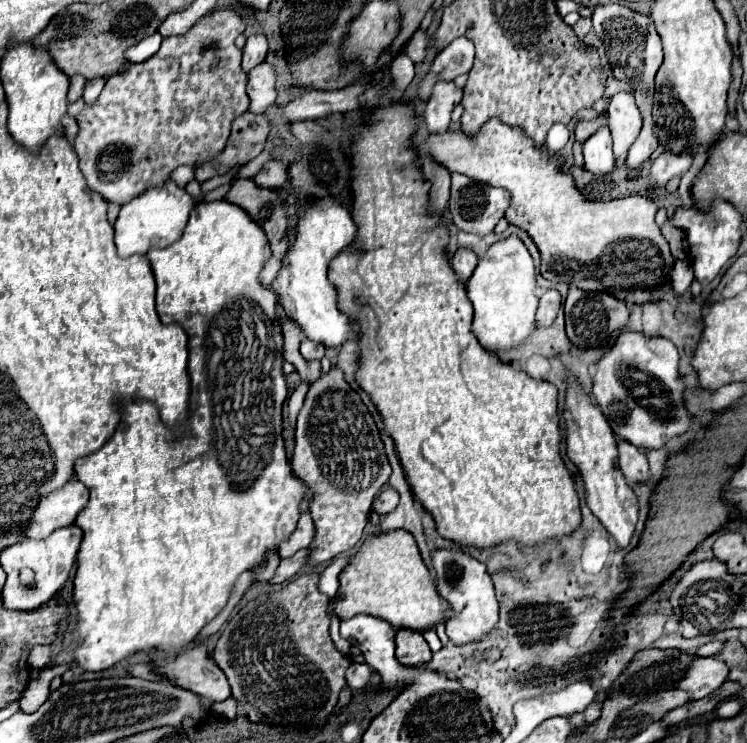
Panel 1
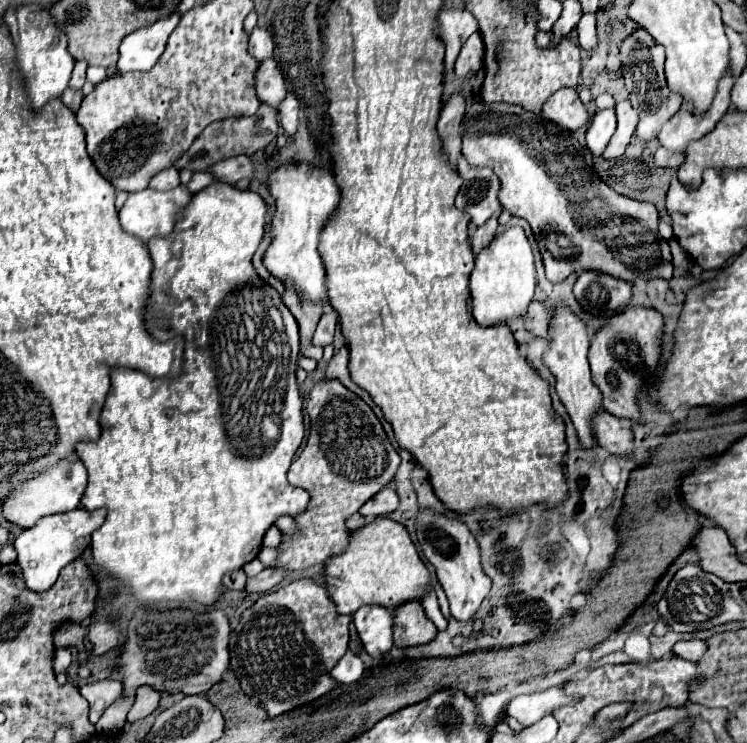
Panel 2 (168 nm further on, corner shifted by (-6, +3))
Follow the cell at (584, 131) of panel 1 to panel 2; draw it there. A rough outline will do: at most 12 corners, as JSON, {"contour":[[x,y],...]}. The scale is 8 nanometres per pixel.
{"contour":[[571,87],[555,91],[543,117],[575,131],[589,125],[589,111]]}

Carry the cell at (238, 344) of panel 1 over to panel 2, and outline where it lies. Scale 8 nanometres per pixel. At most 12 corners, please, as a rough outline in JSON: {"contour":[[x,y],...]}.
{"contour":[[257,193],[147,241],[145,329],[77,443],[93,559],[211,607],[305,437],[299,325],[251,265]]}

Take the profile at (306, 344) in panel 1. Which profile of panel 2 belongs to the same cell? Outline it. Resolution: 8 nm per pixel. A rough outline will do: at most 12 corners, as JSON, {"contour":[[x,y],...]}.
{"contour":[[331,305],[313,335],[313,345],[333,343],[337,313]]}

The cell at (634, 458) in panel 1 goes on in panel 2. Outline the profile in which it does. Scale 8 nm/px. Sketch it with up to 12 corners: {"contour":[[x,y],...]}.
{"contour":[[601,409],[591,429],[597,445],[619,457],[631,455],[633,433]]}

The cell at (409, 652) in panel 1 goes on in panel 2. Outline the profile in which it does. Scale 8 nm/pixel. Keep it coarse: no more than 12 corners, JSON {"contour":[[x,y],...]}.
{"contour":[[421,601],[393,611],[393,639],[399,647],[431,641],[437,627]]}

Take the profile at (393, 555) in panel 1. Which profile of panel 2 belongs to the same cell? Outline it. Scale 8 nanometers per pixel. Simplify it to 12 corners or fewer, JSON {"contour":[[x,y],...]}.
{"contour":[[377,517],[325,563],[341,615],[431,589],[407,529]]}

